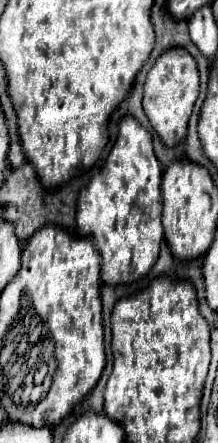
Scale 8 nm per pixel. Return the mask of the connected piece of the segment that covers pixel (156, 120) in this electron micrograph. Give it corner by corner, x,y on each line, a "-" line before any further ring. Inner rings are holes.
170,48
168,52
164,52
156,60
154,68
148,72
144,84
144,112
166,148
174,148
180,140
184,140
198,92
200,84
198,84
196,62
182,48

